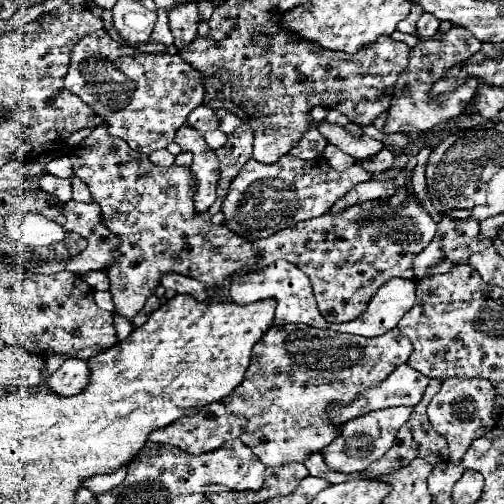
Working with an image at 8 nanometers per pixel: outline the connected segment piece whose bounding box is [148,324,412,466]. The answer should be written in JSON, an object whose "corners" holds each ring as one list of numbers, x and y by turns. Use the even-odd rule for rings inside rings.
{"corners":[[304,324,272,326,256,344,256,348,252,348,252,362,246,370,244,382,232,394,228,394,228,398,212,402,212,406,204,406,204,410,200,410,200,414,192,418,180,418,172,422,172,426,164,426,164,430,154,430,154,434,148,434,148,442,172,444,184,452,202,454,220,448,228,440,238,438,246,446,250,446,266,466,304,462,308,454,320,452,340,434,338,426,332,426,324,412,330,402,350,402,368,386,382,382,396,366,404,364,410,354,412,342,398,328,388,330,386,334,376,338,364,338,336,330,320,330]]}

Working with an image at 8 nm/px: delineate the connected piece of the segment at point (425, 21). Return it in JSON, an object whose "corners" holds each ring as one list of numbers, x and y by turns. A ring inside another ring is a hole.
{"corners":[[422,14,416,28,418,28,420,40,430,40,440,32,440,20,432,18,432,14]]}

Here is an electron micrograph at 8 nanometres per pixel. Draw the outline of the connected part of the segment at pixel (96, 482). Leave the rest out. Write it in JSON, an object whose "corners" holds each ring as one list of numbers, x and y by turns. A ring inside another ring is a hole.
{"corners":[[122,466,120,470,114,470,112,474,96,474,96,476,88,478,88,482,84,482,84,488,92,490,92,494,104,492,104,490,108,490,108,488,118,486,118,484,124,480,126,472,128,472,128,470,126,470,126,466]]}

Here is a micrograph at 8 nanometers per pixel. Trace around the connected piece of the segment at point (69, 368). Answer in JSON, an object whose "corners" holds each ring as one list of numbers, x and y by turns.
{"corners":[[68,358,50,378,48,388,60,396,74,396,78,394,90,378,90,370,84,360,80,358]]}

